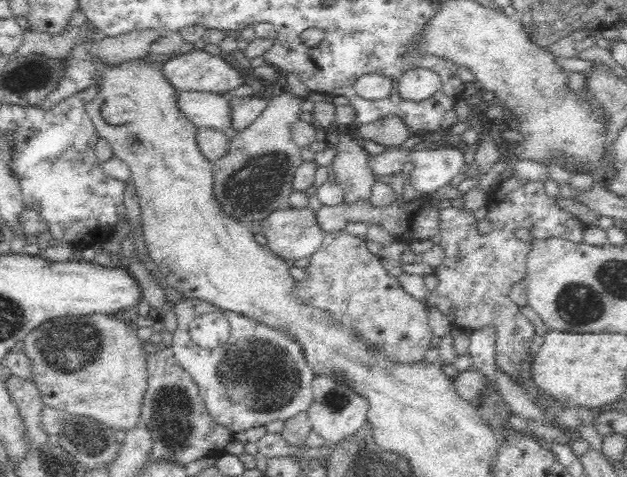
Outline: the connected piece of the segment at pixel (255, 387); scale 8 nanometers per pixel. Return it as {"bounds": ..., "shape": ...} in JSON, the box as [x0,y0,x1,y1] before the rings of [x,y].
{"bounds":[170,299,316,435],"shape":[[[184,299],[174,305],[178,329],[172,333],[170,349],[174,351],[178,365],[190,373],[190,379],[198,385],[200,397],[214,423],[228,429],[228,433],[238,435],[254,427],[266,427],[274,421],[286,423],[300,413],[308,413],[314,403],[312,383],[316,373],[310,369],[296,339],[288,331],[272,329],[252,317],[222,311],[230,323],[230,339],[216,349],[200,349],[190,341],[190,323],[212,311],[220,309],[200,299]]]}

